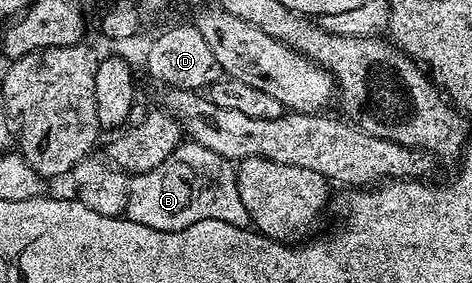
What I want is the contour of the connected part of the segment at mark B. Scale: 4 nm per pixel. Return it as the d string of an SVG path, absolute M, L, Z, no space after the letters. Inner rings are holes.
M184 141L179 148L172 153L157 169L149 169L143 175L131 175L127 188L126 218L132 219L135 223L145 225L149 229L158 231L180 231L197 221L212 219L213 221L225 221L229 225L247 227L251 223L249 213L245 204L241 202L241 193L236 176L229 168L228 160L222 159L213 149L205 149L205 145Z

